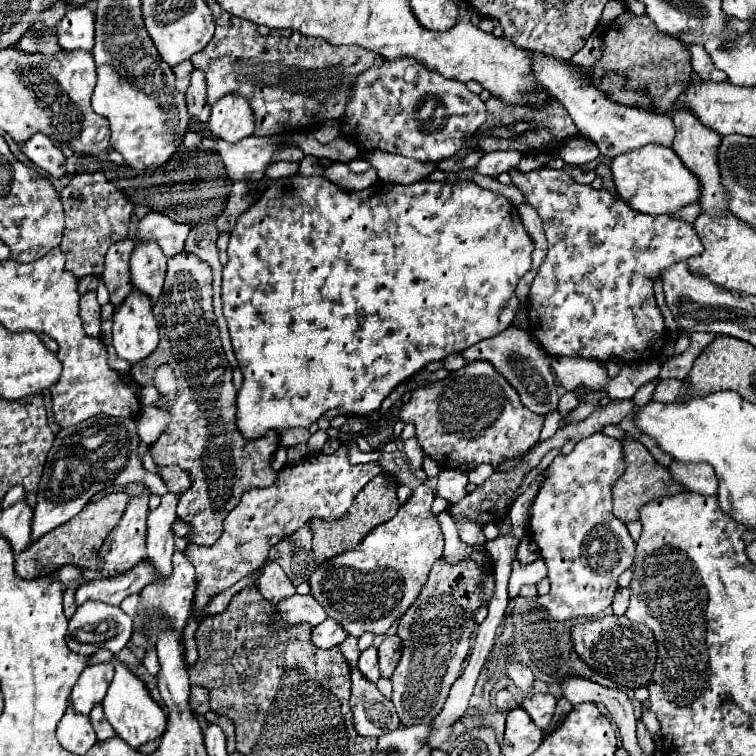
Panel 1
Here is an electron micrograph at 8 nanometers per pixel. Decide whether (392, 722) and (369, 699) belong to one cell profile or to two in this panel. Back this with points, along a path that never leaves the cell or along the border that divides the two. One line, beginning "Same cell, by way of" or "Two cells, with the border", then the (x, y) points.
Same cell, by way of (374, 712)

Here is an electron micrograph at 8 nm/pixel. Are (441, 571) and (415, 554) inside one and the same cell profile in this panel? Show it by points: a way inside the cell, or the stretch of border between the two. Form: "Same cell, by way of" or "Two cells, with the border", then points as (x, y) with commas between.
Two cells, with the border (398, 621), (406, 613), (408, 607), (411, 607), (412, 603), (418, 598), (432, 570), (432, 565), (443, 556)

